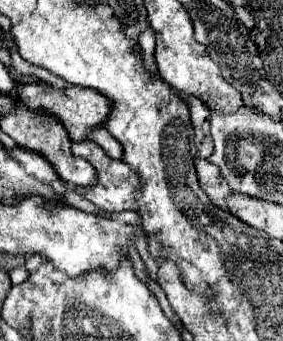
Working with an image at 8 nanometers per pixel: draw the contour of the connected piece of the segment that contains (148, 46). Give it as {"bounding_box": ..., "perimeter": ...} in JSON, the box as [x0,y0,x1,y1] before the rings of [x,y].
{"bounding_box":[138,27,156,71],"perimeter":[[[146,27],[142,37],[138,37],[138,43],[142,47],[142,59],[144,59],[146,69],[156,71],[156,61],[154,61],[154,29]]]}

